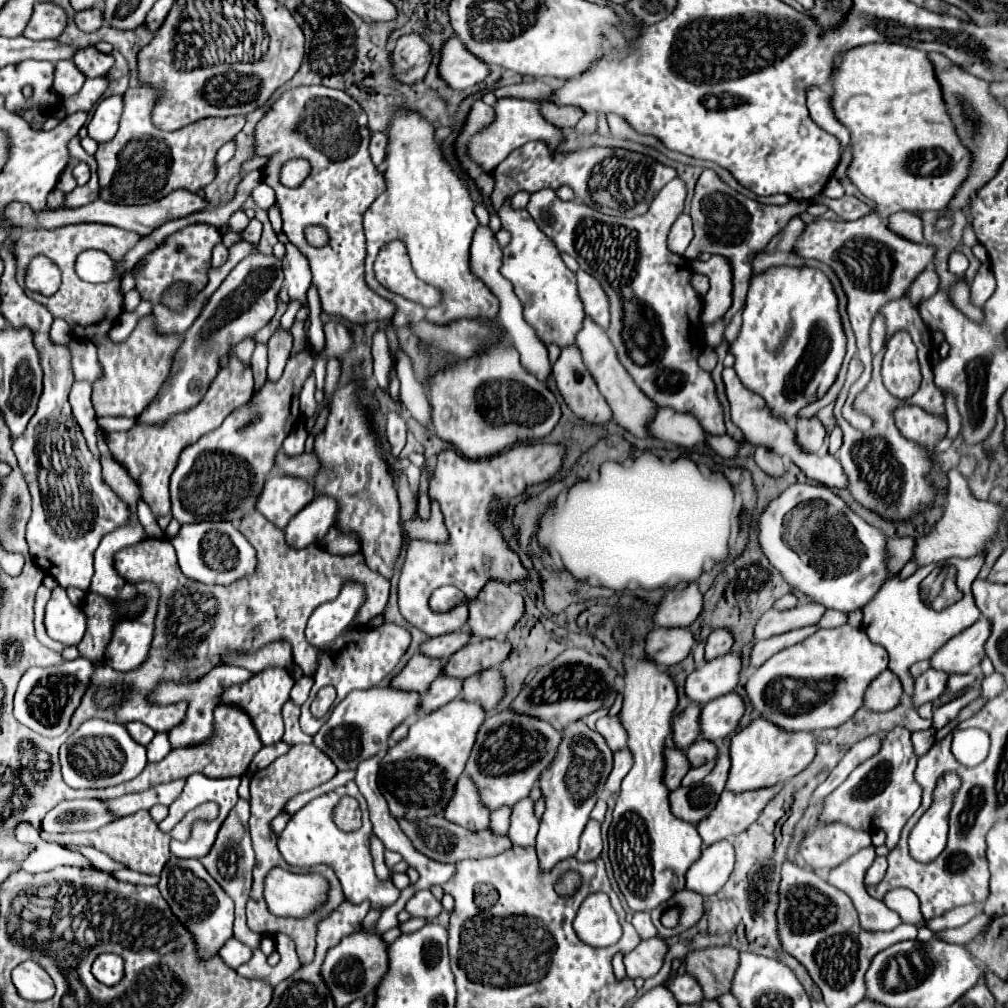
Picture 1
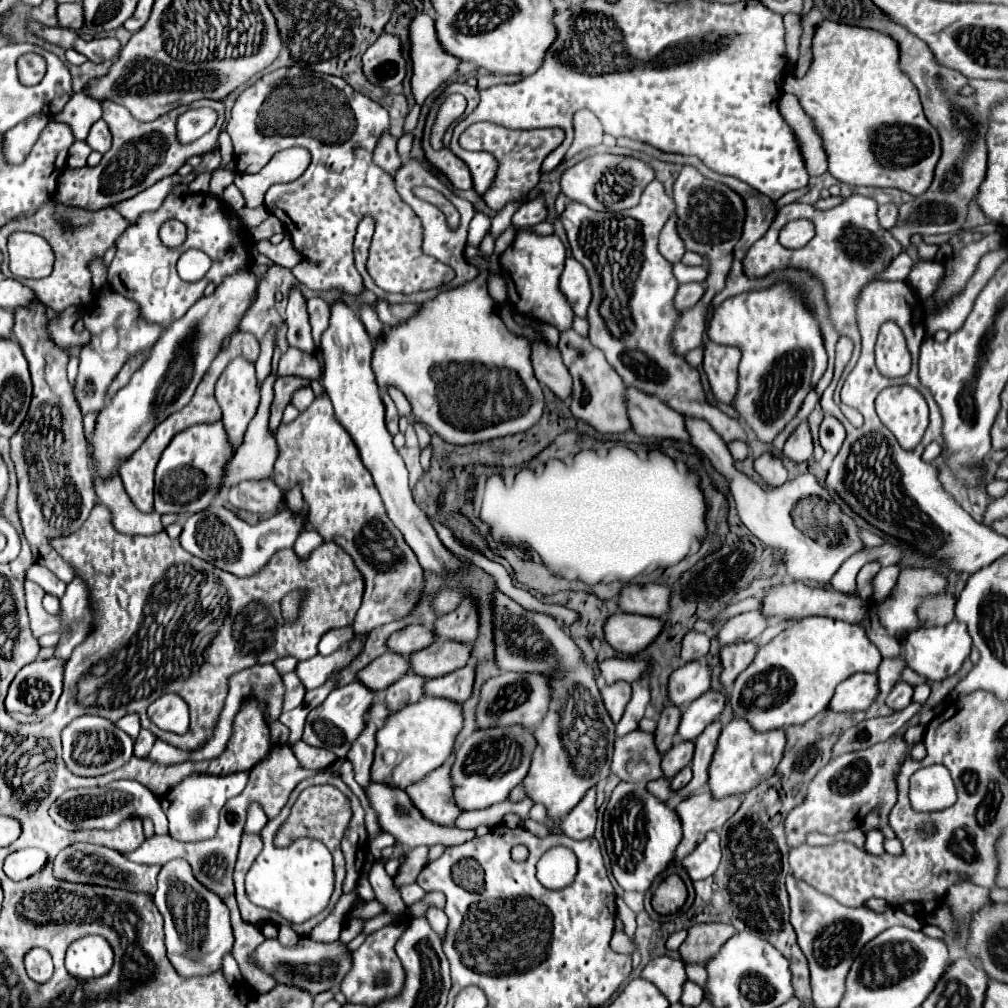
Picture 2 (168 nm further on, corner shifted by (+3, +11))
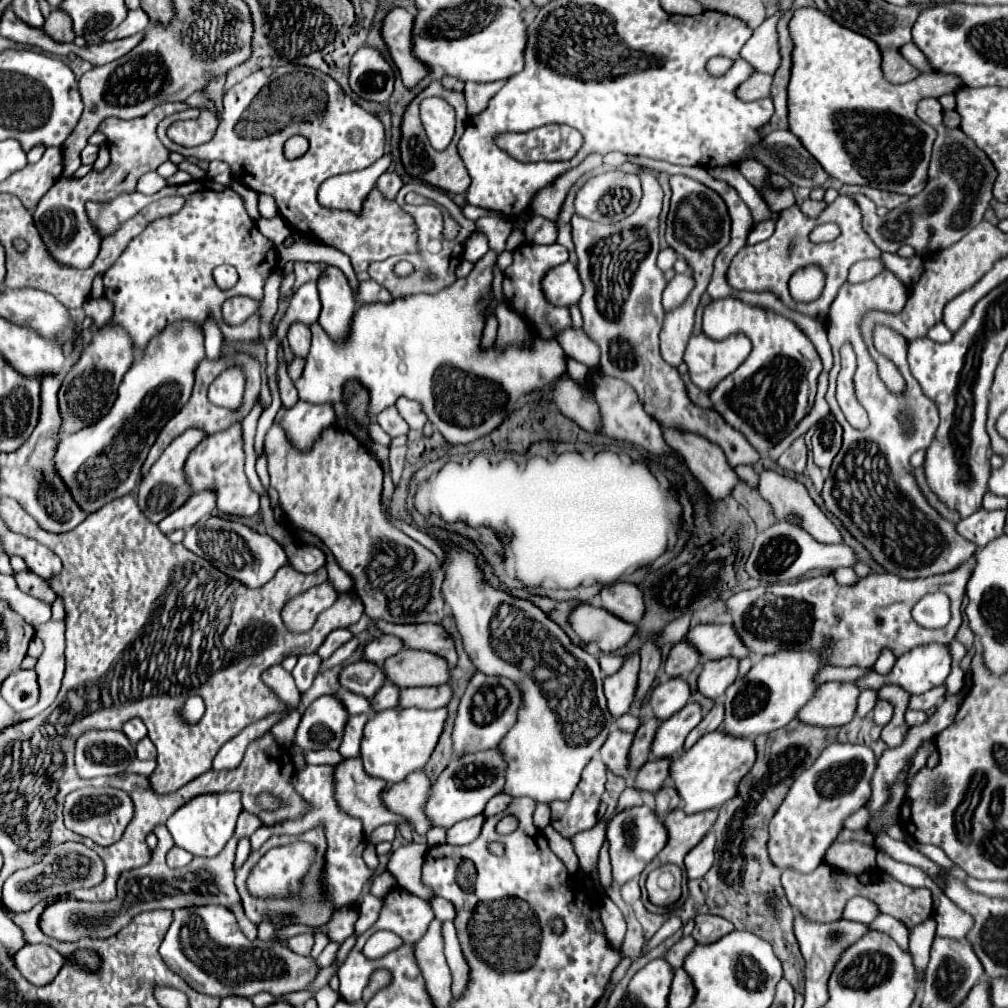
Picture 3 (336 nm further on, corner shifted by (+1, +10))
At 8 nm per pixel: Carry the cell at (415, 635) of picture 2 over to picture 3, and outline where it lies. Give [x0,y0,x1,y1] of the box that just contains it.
[362,635,404,663]

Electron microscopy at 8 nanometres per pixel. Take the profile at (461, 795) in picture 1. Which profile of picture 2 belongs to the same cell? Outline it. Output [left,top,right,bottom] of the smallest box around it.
[406,766,464,824]

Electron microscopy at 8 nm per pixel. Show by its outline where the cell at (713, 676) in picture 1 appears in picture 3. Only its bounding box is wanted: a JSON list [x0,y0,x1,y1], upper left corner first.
[650,679,690,721]

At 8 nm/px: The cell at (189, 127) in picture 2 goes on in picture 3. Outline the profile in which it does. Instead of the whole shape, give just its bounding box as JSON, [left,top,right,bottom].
[158,65,416,273]

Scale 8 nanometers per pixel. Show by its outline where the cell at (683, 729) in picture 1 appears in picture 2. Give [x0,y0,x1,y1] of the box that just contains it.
[654,706,682,754]

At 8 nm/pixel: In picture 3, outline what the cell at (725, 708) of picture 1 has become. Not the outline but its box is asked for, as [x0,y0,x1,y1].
[650,701,702,759]

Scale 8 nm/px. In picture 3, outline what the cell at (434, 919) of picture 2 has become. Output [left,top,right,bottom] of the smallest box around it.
[444,921,470,1001]

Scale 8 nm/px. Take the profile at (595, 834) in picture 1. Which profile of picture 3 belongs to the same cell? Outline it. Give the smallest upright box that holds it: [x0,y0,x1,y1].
[550,757,606,839]

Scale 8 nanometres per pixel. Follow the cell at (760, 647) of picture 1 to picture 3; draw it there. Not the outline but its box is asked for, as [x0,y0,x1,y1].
[698,659,738,701]

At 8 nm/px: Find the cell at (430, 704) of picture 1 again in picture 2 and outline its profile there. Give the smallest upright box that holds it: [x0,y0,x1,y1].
[386,672,424,712]

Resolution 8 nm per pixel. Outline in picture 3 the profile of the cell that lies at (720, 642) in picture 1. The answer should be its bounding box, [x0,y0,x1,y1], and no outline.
[664,641,700,677]

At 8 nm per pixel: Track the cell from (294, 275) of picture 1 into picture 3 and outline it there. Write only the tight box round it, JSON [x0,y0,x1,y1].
[288,323,310,359]

